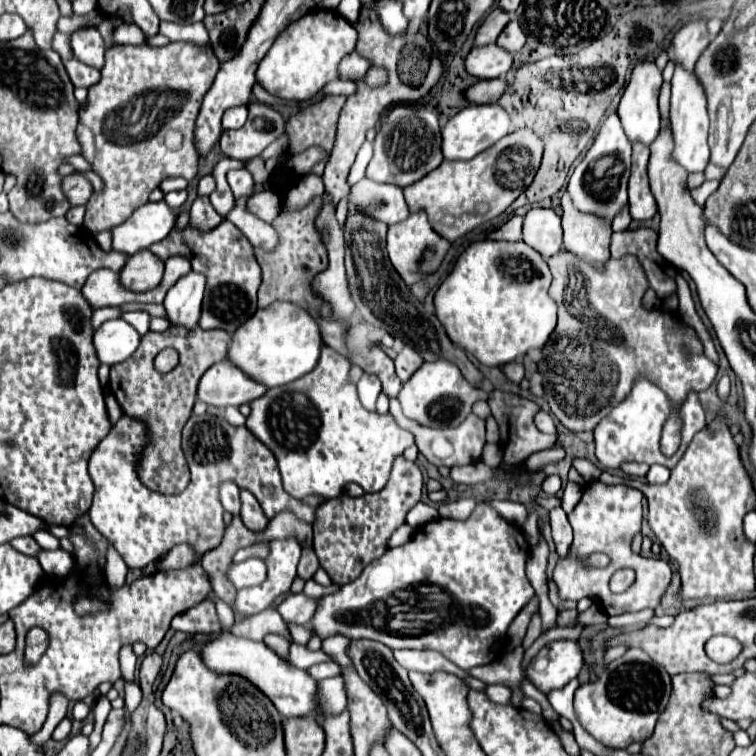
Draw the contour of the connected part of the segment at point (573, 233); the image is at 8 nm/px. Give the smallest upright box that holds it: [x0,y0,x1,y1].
[562,191,612,267]

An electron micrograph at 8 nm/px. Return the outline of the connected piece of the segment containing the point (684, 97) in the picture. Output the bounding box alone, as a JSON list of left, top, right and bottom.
[670,65,710,173]

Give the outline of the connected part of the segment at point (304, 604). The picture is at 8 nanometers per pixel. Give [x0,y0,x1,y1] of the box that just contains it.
[278,593,316,625]

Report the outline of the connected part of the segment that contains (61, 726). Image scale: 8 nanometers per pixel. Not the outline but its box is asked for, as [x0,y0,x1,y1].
[52,717,72,741]

